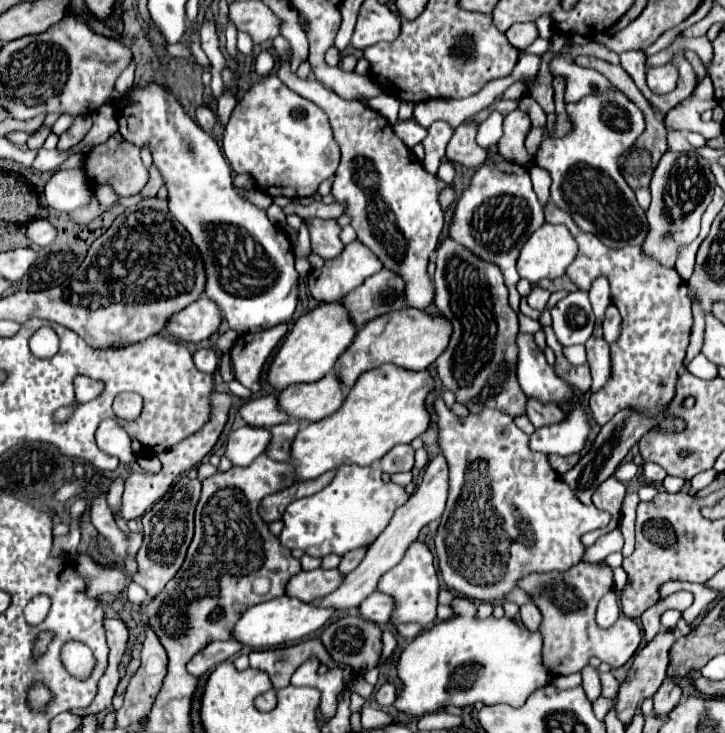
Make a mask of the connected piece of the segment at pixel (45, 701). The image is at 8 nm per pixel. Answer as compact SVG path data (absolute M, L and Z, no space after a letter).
M34 683L30 687L30 691L28 691L27 700L31 709L39 712L45 711L45 707L47 708L51 704L53 696L50 689L44 683Z

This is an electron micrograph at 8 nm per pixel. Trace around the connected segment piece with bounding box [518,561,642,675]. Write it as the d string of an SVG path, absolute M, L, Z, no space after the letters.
M578 563L570 571L550 571L528 575L518 583L524 589L532 603L542 613L540 633L544 637L544 661L552 675L578 673L588 665L590 657L612 665L614 669L622 667L638 649L642 641L642 631L638 623L630 617L620 617L610 629L600 629L596 625L595 615L599 600L613 589L612 569L604 563Z

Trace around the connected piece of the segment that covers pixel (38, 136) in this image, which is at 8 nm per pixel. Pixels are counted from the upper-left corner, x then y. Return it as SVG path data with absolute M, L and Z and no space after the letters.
M44 127L44 129L40 129L40 131L36 131L30 139L27 141L27 147L30 150L40 149L44 145L44 141L46 141L46 137L48 137L48 133L50 133L50 129L48 127Z

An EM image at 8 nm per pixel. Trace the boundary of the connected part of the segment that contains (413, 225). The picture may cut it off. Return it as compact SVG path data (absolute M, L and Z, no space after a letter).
M274 39L274 49L282 59L278 69L280 81L298 95L316 103L330 119L334 139L342 151L342 161L332 185L334 199L348 203L346 213L352 217L352 227L356 229L358 239L370 247L374 255L378 255L386 269L406 281L406 307L426 311L426 307L434 301L434 283L426 265L444 227L438 193L446 183L424 171L418 157L394 135L390 123L378 111L362 105L360 101L348 101L334 95L334 91L324 87L320 81L308 83L296 77L286 59L290 49L286 39Z

